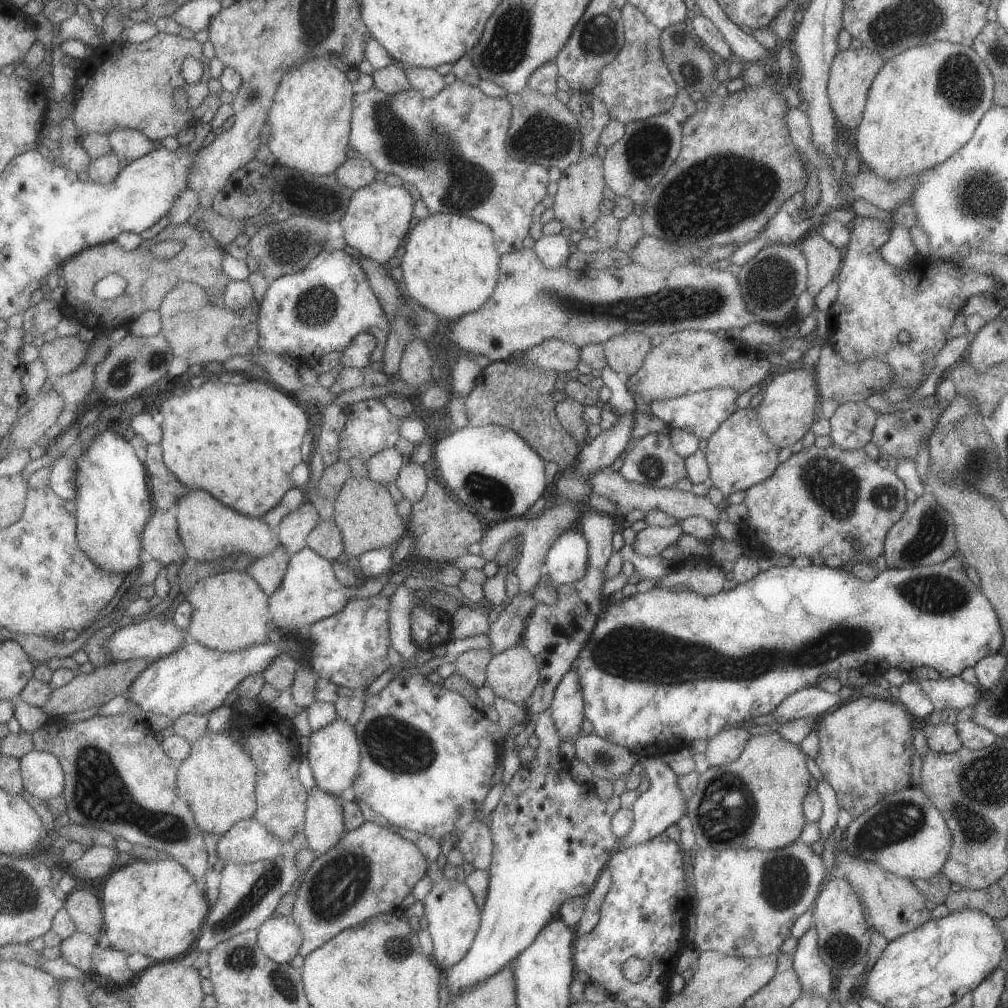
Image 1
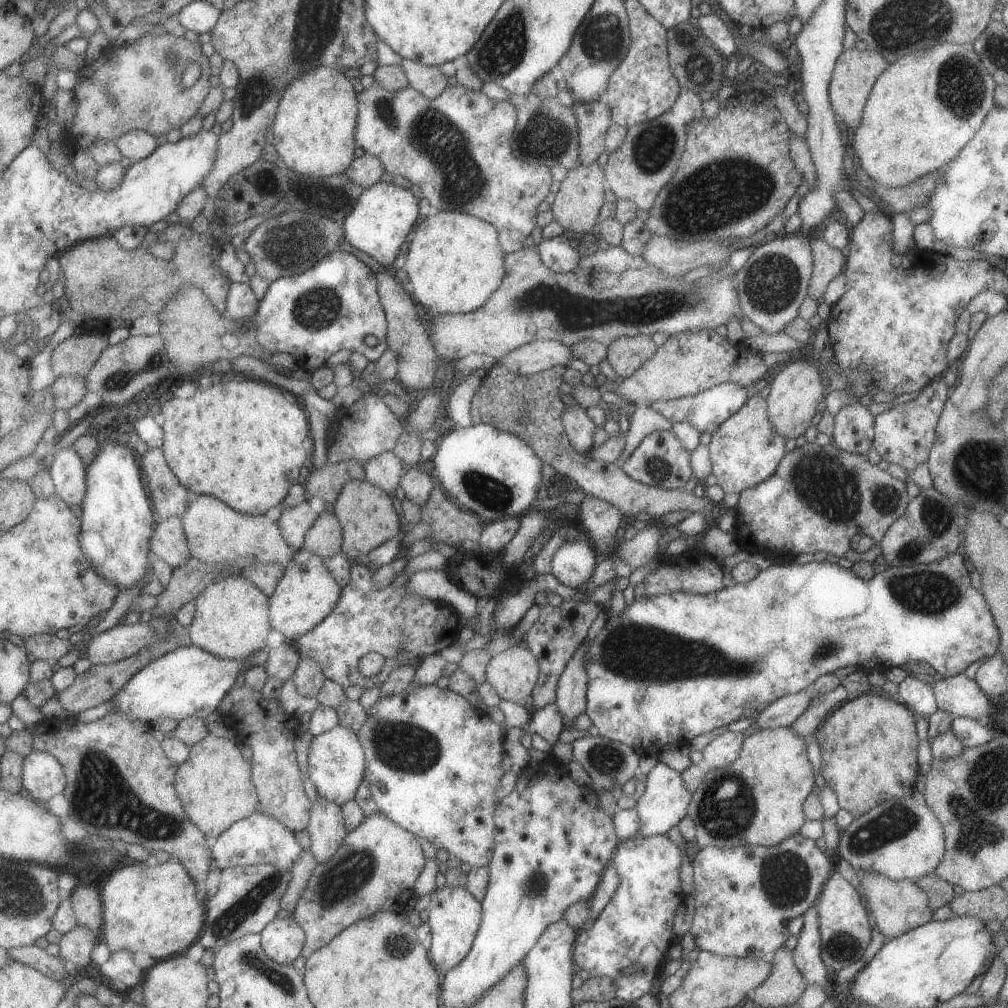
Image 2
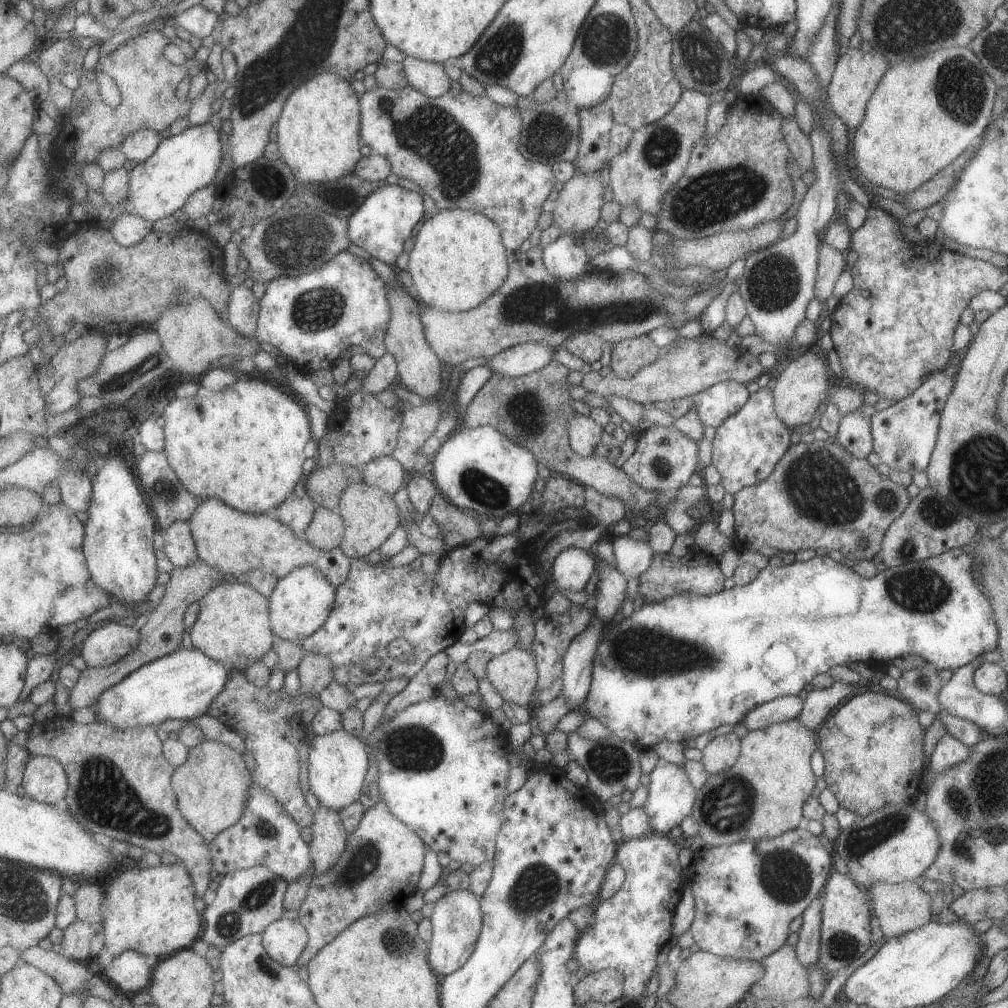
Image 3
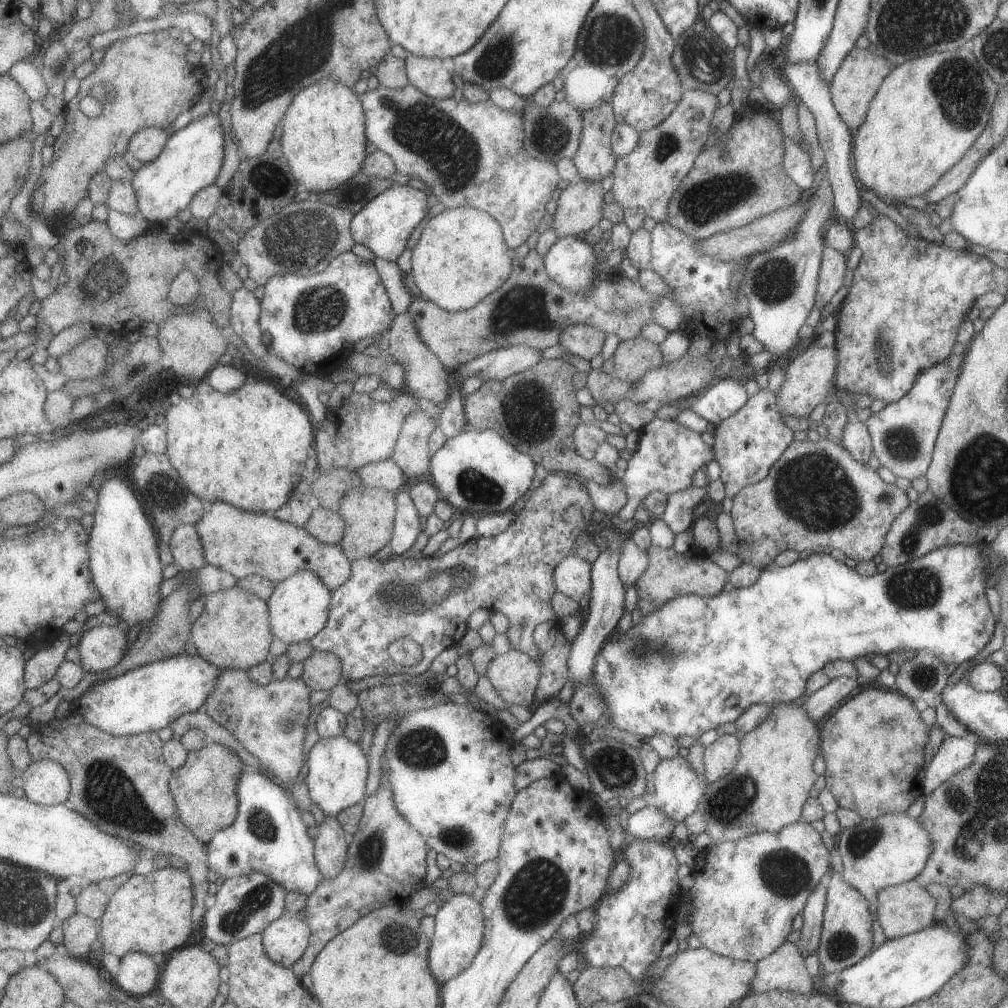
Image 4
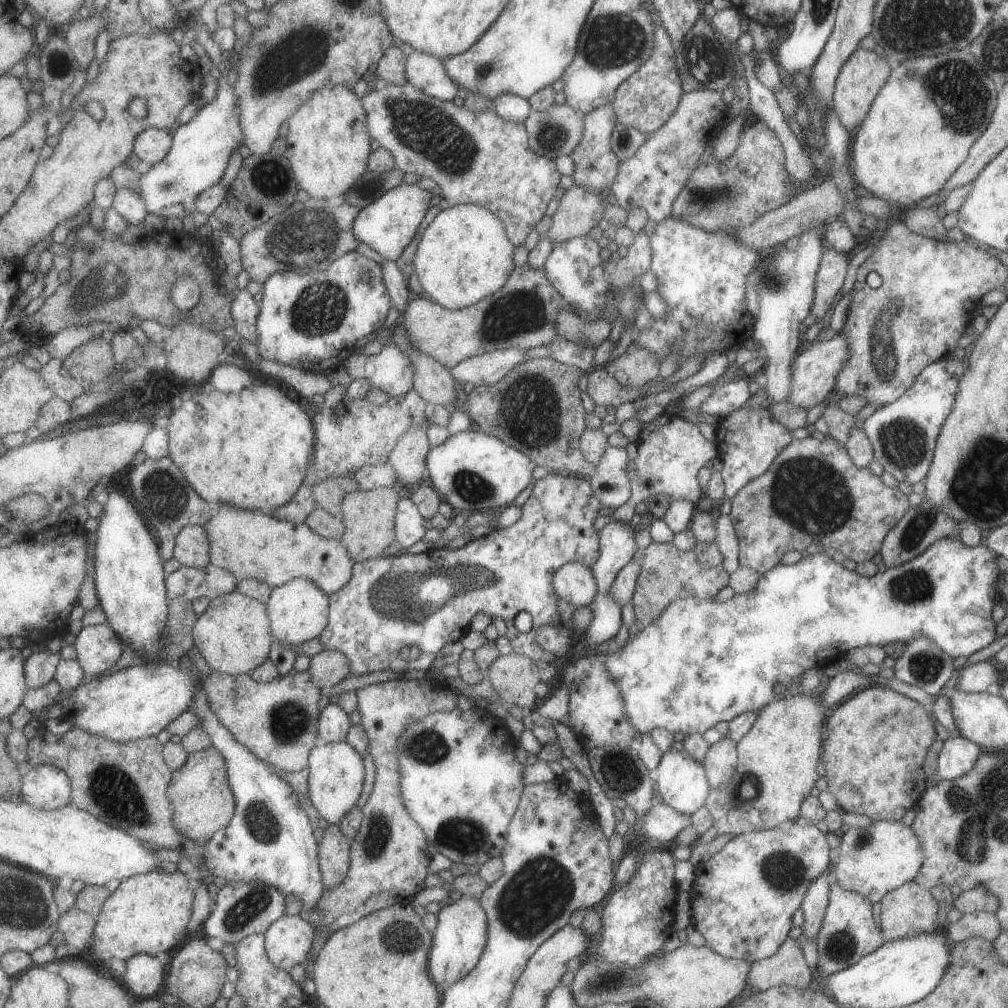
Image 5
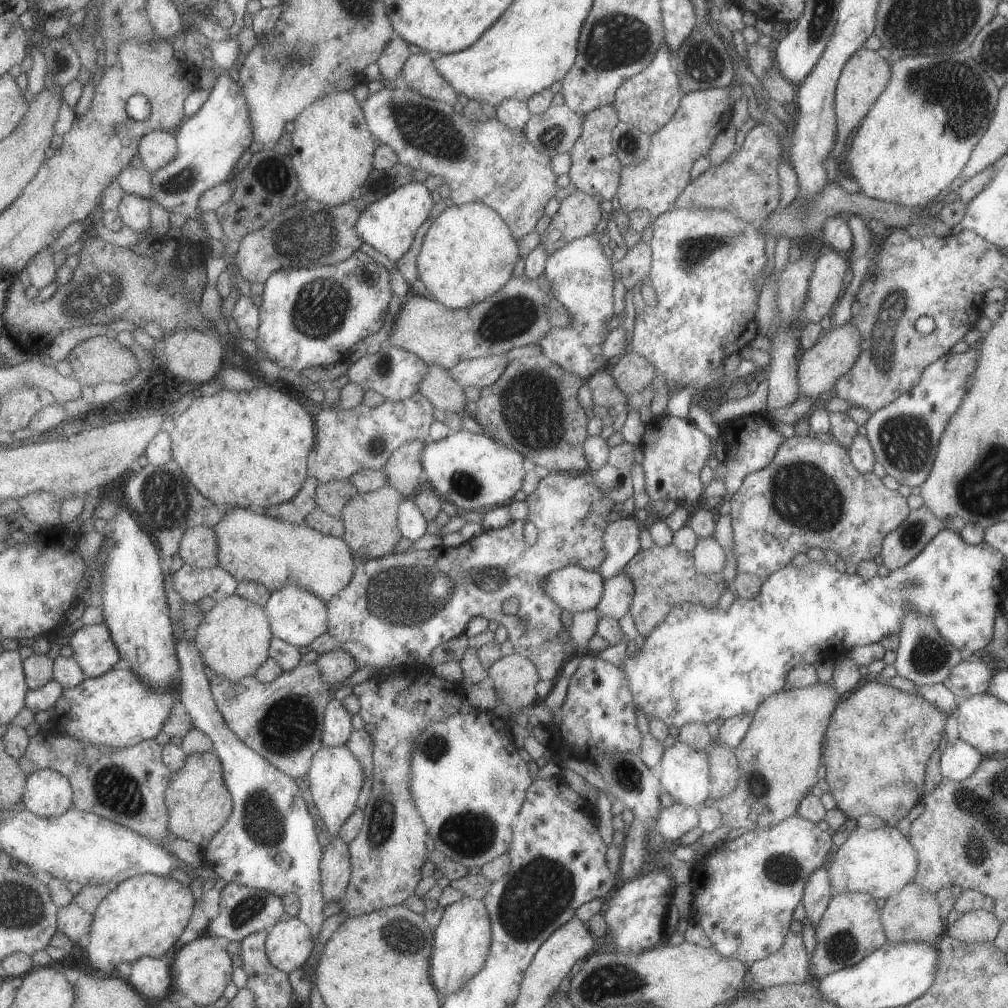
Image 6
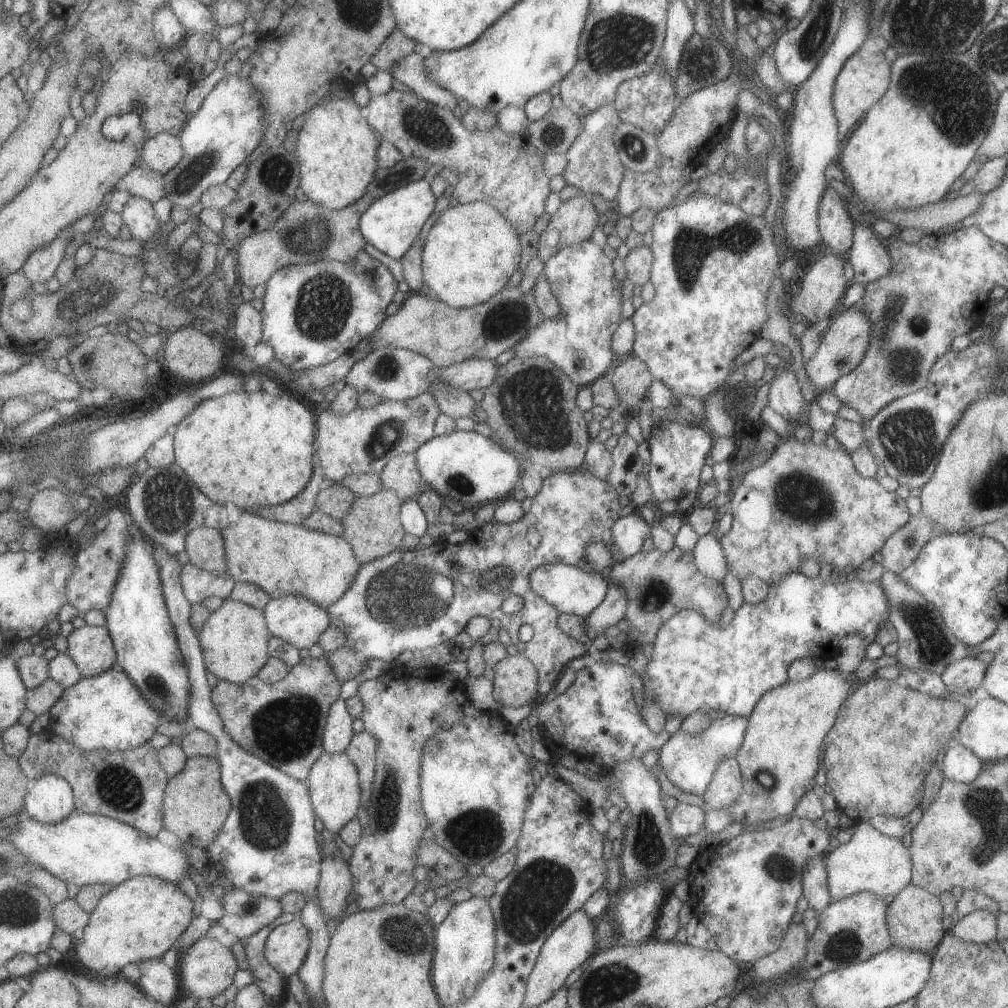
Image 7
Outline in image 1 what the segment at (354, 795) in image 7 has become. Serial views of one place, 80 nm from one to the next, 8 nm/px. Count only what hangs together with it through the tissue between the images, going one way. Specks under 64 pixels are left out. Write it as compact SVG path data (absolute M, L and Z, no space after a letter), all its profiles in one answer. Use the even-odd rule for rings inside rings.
M336 719L325 728L312 732L309 736L306 760L319 790L338 797L343 790L352 788L361 760L354 727Z

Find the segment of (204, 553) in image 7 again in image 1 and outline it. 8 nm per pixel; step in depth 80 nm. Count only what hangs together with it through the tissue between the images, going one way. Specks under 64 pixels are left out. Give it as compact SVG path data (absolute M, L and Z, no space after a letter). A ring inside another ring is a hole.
M174 512L153 513L142 533L142 545L148 558L158 561L161 566L173 562L184 562L186 550L180 540Z

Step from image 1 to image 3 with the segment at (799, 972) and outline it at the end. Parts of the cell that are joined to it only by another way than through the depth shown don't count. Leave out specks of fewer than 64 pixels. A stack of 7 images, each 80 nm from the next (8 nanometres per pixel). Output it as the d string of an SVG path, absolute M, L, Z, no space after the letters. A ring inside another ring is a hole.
M819 894L807 904L800 914L802 923L798 932L797 942L793 947L797 960L806 969L814 963L819 966L821 909L822 898L821 894Z

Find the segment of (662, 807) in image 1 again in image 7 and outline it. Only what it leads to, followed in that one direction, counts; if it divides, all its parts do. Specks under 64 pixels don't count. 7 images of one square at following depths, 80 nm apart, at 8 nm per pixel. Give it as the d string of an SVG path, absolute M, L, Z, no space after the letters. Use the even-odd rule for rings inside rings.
M725 715L716 718L696 735L679 730L670 734L658 751L658 762L667 779L683 792L703 794L713 773L727 757L734 757L741 746L748 717Z

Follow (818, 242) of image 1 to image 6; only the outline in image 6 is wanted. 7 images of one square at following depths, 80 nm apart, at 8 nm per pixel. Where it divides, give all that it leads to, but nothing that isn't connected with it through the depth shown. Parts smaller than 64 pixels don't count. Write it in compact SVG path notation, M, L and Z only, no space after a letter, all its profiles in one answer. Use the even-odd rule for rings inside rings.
M831 249L815 259L808 280L806 300L800 312L810 323L818 323L839 300L848 258Z

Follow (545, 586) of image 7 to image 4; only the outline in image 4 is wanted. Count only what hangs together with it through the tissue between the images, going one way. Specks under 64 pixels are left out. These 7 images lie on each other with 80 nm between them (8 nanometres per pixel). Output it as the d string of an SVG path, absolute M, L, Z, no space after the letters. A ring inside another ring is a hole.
M575 555L561 559L553 569L554 587L562 595L578 602L591 588L591 565Z

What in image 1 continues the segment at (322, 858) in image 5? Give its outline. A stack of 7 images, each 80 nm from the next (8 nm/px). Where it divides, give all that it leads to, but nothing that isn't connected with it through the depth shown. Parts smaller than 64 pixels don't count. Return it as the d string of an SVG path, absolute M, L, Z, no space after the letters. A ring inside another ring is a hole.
M316 786L307 793L304 830L308 848L317 855L325 854L343 836L343 800Z

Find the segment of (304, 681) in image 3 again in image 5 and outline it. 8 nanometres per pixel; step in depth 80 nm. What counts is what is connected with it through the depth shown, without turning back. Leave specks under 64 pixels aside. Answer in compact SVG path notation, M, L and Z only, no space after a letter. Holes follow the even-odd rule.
M329 649L312 656L307 670L313 684L323 692L351 674L348 660L339 651Z

